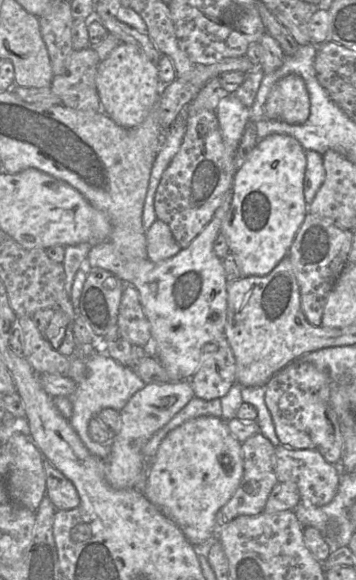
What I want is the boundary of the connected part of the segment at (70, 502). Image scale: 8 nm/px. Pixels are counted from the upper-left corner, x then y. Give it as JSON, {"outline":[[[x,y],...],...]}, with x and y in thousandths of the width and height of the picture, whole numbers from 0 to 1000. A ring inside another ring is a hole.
{"outline":[[[124,790],[129,817],[129,853],[157,878],[197,879],[225,869],[225,857],[211,836],[177,816]]]}

